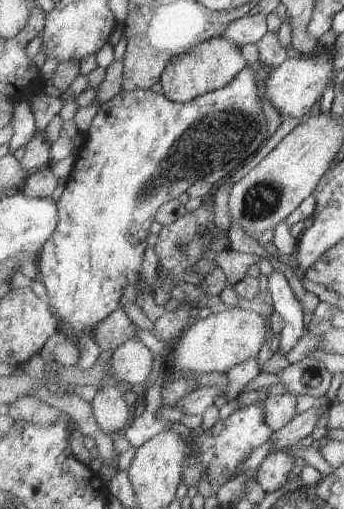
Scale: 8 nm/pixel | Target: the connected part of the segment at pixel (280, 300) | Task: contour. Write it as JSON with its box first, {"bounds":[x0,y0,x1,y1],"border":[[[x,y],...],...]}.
{"bounds":[269,271,307,357],"border":[[[274,271],[269,276],[269,285],[273,297],[274,309],[283,319],[285,325],[280,334],[278,354],[285,357],[297,341],[307,335],[305,311],[293,293],[287,277],[281,271]]]}

